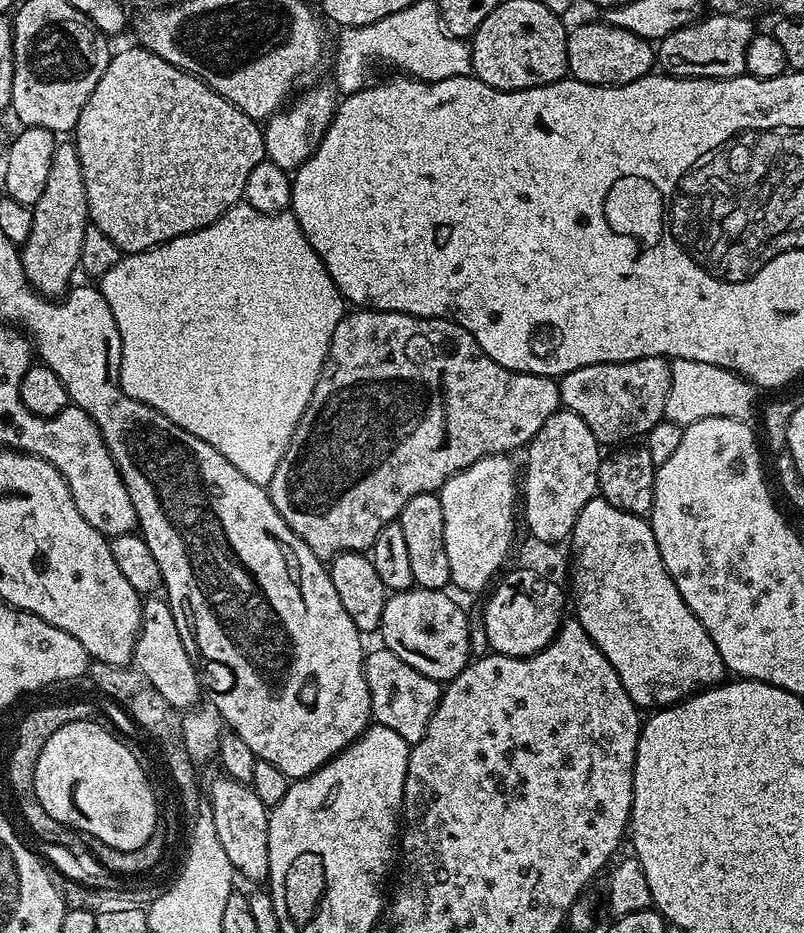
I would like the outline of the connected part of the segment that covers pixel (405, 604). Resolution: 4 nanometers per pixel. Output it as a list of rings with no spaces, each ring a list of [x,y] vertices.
[[[413,586],[404,592],[393,592],[382,610],[378,629],[383,647],[389,648],[406,666],[414,666],[426,678],[447,682],[470,662],[468,651],[472,640],[468,637],[468,616],[448,597],[449,593],[435,588]]]

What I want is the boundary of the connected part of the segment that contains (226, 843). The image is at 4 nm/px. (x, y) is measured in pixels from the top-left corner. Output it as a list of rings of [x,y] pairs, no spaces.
[[[220,774],[208,788],[208,804],[214,822],[214,830],[218,830],[218,842],[222,842],[222,850],[226,850],[226,858],[230,858],[233,869],[249,880],[252,886],[260,886],[267,881],[270,870],[270,854],[268,853],[268,809],[254,794],[247,783],[232,780]]]

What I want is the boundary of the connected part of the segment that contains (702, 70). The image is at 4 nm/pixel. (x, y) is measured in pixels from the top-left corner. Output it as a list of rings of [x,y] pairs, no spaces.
[[[708,14],[696,21],[687,24],[682,30],[674,30],[666,39],[658,44],[658,64],[665,73],[670,76],[701,76],[711,80],[725,80],[735,76],[745,75],[746,46],[751,42],[754,35],[753,21],[746,18],[734,16],[721,16],[719,14]]]

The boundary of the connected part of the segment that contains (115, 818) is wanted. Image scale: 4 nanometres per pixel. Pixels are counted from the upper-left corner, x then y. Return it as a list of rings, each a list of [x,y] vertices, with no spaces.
[[[95,720],[70,722],[46,738],[46,746],[42,746],[42,754],[38,754],[38,766],[34,766],[36,797],[42,810],[57,824],[74,828],[84,836],[98,838],[106,842],[106,846],[115,846],[118,850],[138,850],[150,834],[158,831],[156,796],[139,758],[102,725]]]

